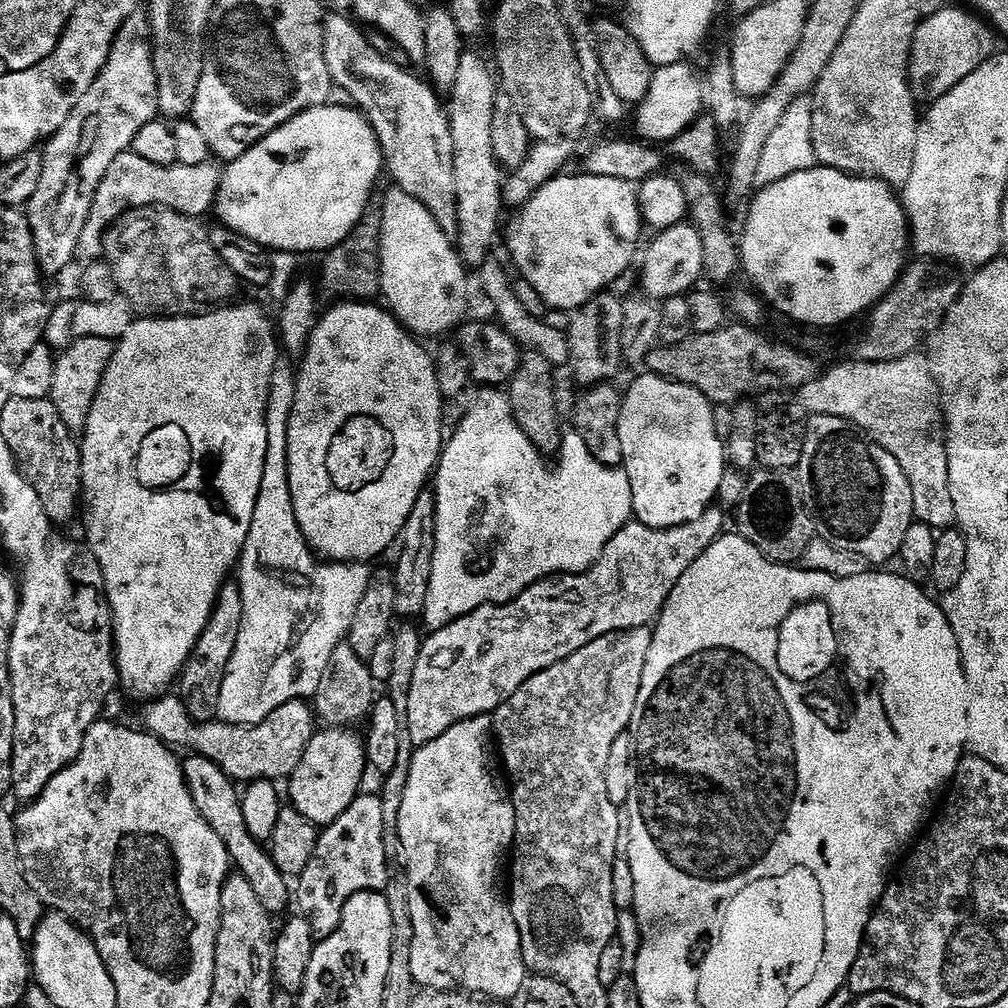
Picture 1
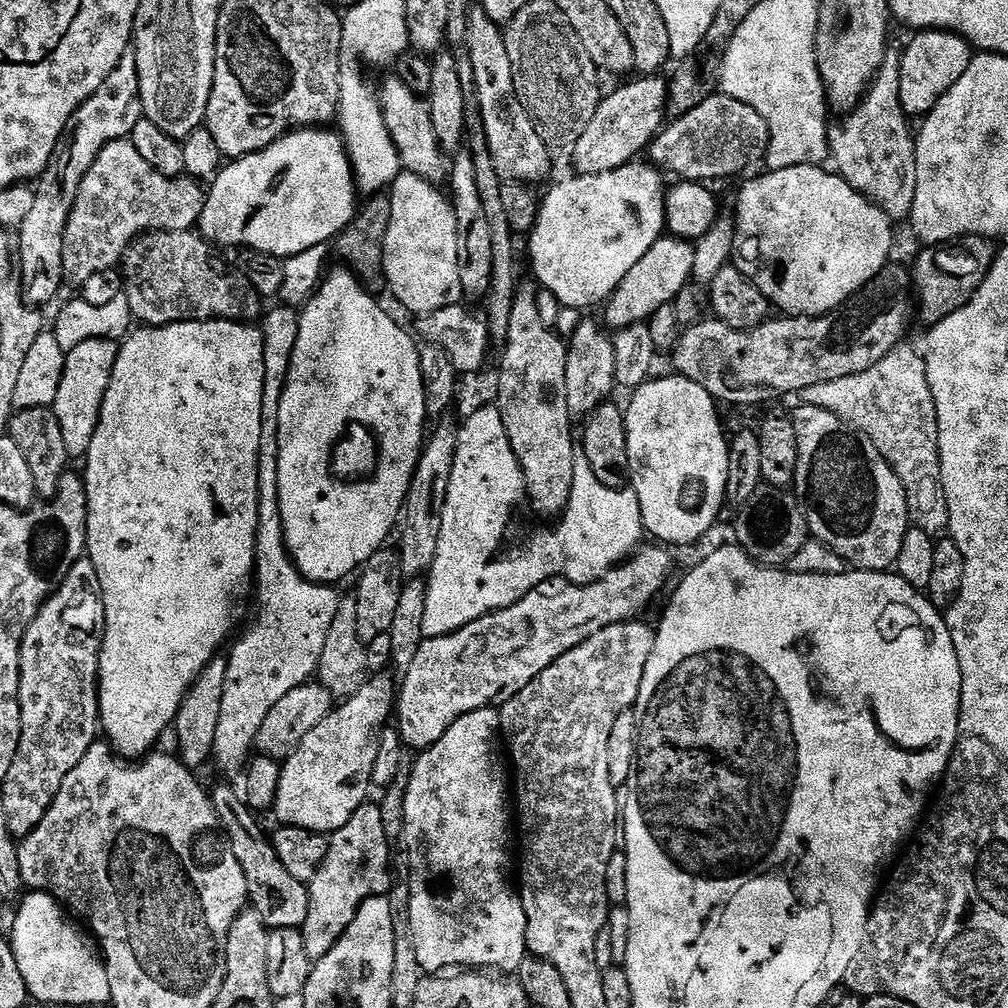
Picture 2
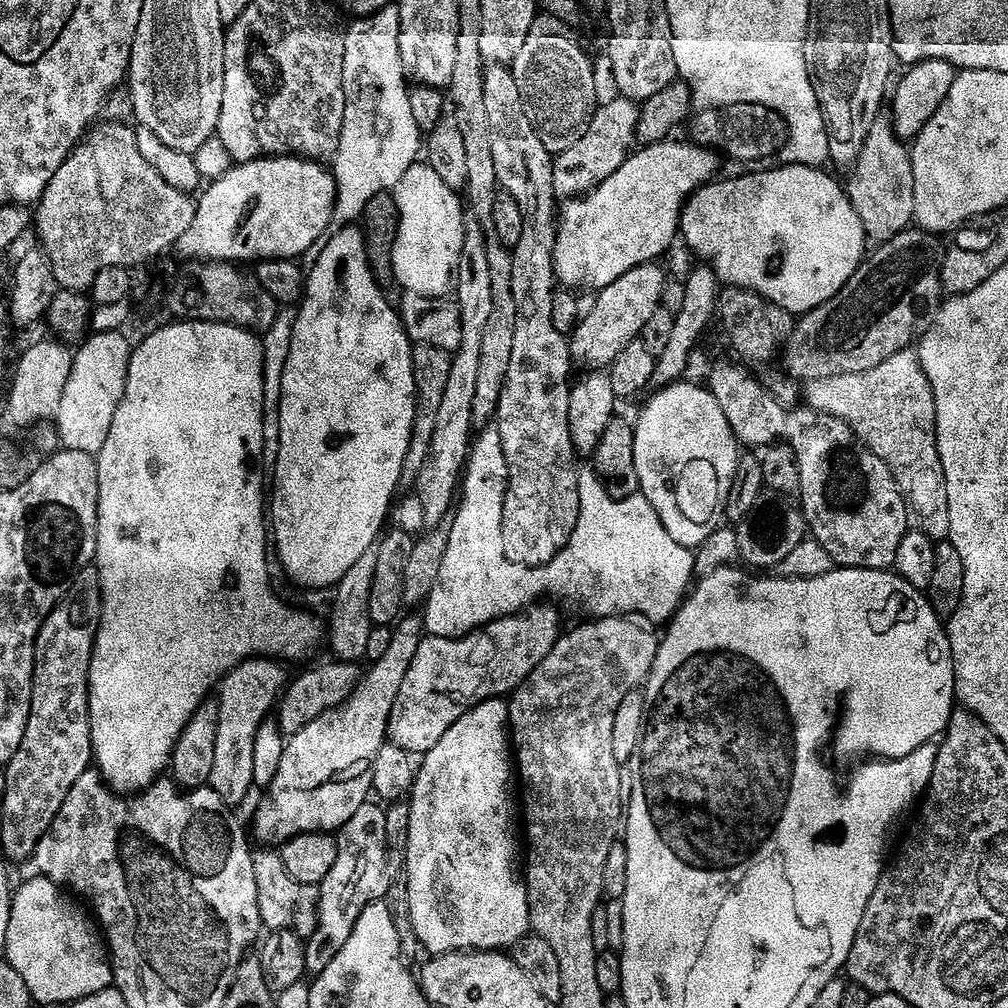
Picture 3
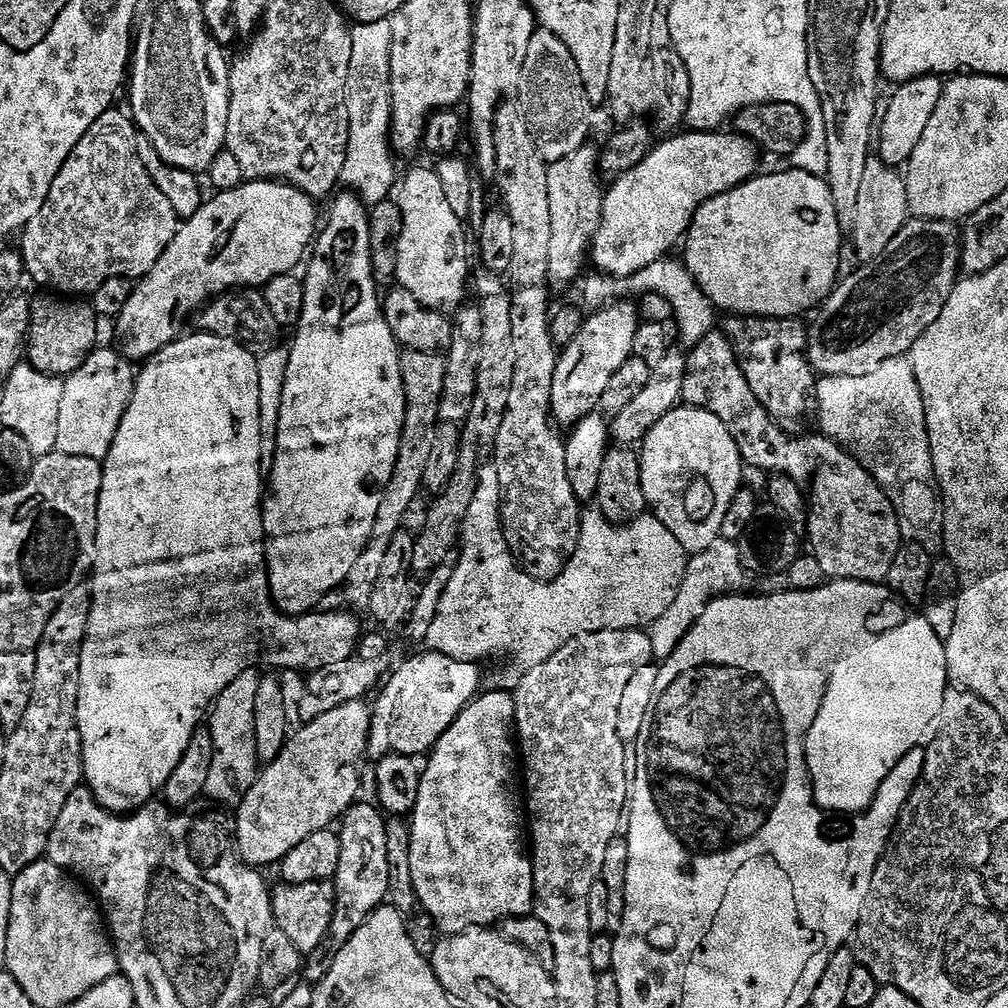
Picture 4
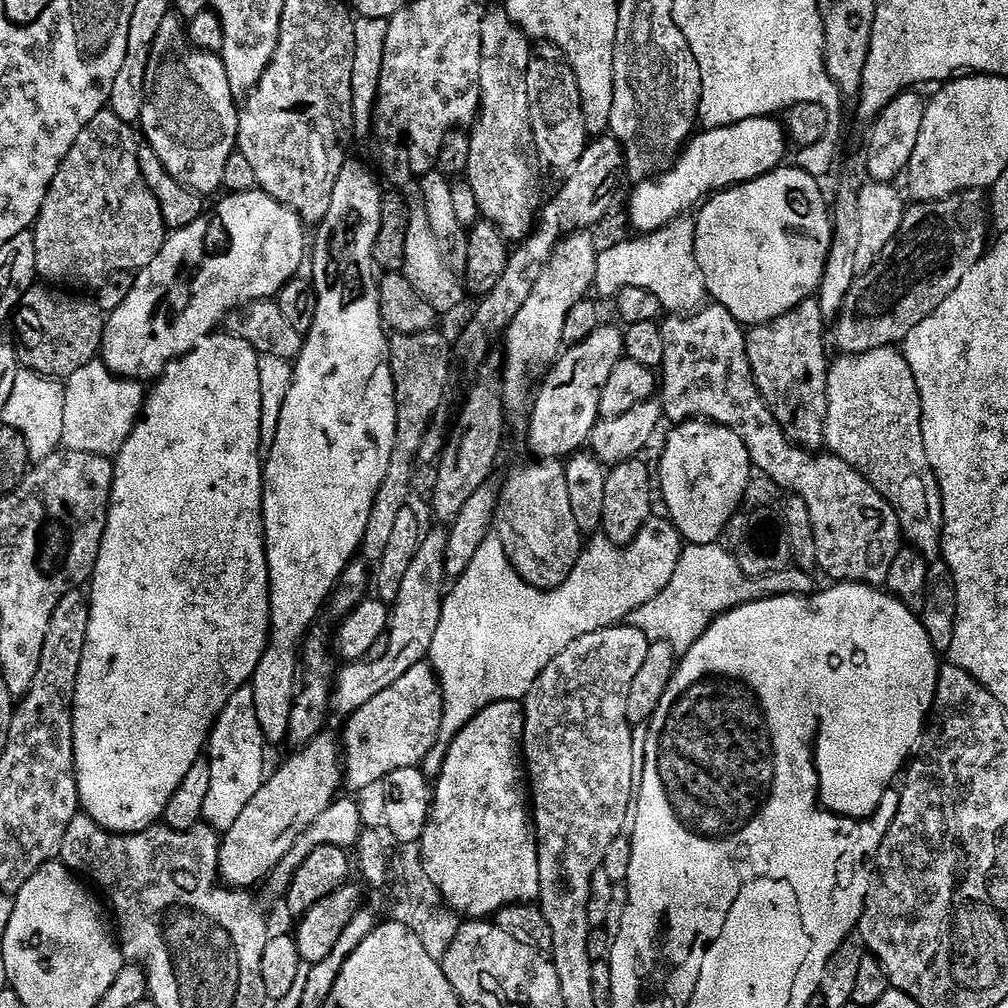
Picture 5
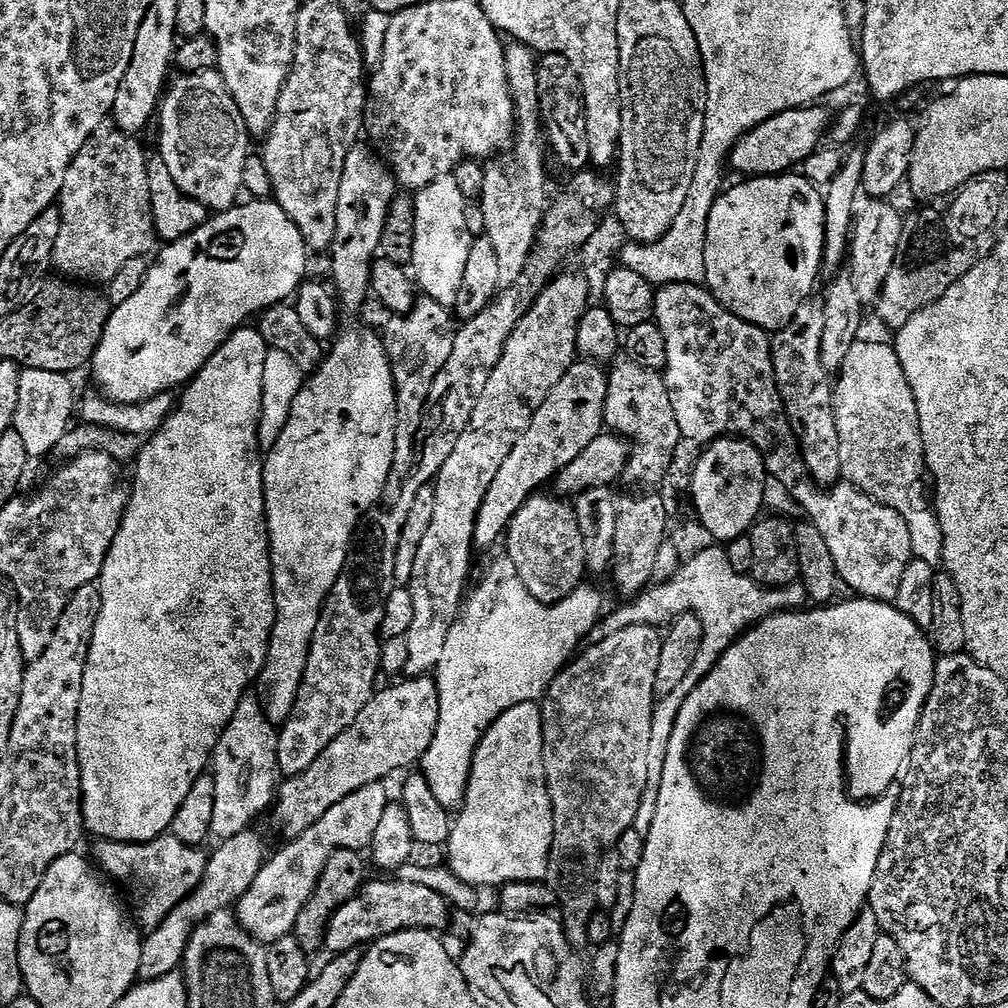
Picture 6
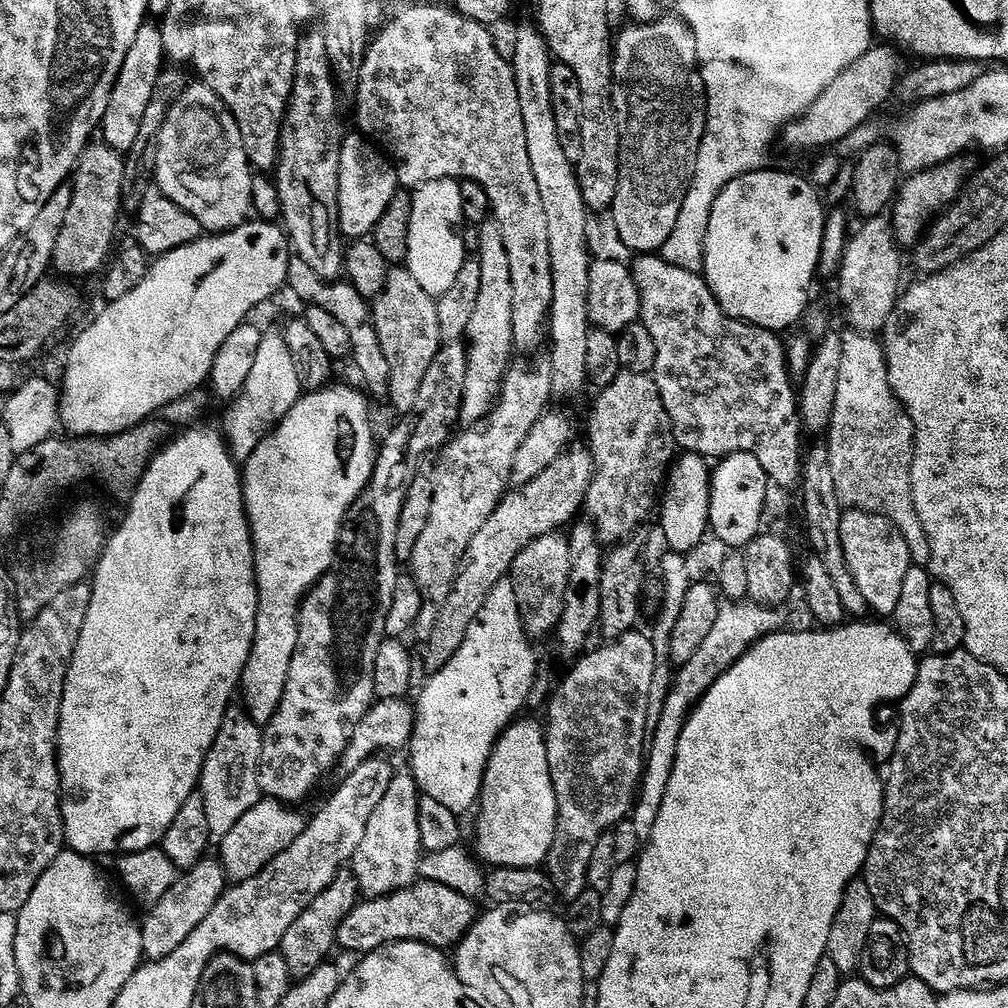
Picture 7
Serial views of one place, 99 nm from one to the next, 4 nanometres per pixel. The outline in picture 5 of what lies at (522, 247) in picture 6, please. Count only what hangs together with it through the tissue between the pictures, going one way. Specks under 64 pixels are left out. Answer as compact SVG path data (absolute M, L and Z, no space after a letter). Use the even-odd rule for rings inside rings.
M503 7L488 8L484 14L482 22L482 70L480 71L480 114L476 117L470 128L470 154L469 164L466 171L466 183L474 190L474 195L478 198L478 206L480 207L480 215L483 219L492 221L500 228L500 232L510 242L521 242L527 239L538 219L538 209L541 207L542 199L536 193L536 168L532 165L532 160L536 156L536 143L532 140L532 123L530 122L530 98L526 90L526 70L530 66L530 54L533 45L530 43L529 37L525 36L524 31L509 18L508 13Z

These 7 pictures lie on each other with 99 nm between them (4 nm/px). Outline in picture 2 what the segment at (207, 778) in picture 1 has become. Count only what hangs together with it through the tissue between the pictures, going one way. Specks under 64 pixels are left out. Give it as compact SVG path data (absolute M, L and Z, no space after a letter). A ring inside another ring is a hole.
M220 784L211 789L212 805L220 820L221 829L232 848L234 858L238 858L238 866L242 866L242 874L246 874L248 899L251 911L260 915L262 922L271 930L274 928L303 929L308 913L308 885L298 882L286 871L286 866L278 862L278 854L274 850L271 839L260 829L257 817L247 803L232 788Z

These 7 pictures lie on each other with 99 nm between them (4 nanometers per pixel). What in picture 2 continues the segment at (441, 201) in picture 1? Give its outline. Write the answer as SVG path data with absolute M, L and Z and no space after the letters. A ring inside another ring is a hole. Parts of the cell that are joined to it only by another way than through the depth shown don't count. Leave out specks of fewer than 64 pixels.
M395 74L384 84L384 96L379 97L380 110L384 114L384 127L400 155L400 163L407 171L418 174L424 180L437 186L443 185L450 176L450 160L440 151L440 143L434 134L434 122L430 122L427 99L416 95Z

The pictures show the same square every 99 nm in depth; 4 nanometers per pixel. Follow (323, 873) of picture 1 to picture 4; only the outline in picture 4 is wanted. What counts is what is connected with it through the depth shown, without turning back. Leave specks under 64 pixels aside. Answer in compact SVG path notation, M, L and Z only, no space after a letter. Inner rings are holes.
M375 803L372 804L353 804L343 817L339 825L341 828L338 828L342 858L338 862L334 877L336 914L332 917L327 940L320 951L307 957L302 968L303 979L312 986L319 984L321 978L330 970L332 958L339 952L340 947L387 901L384 899L388 896L388 883L392 880L392 868L388 865L388 828L384 825L385 817L381 809Z

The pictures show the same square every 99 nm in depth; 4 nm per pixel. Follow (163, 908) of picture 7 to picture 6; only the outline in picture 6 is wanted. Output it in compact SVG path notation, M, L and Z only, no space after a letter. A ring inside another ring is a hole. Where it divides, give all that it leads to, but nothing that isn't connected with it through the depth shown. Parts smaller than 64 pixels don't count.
M245 830L237 836L231 836L229 840L219 841L212 856L210 852L207 857L204 871L195 887L168 909L167 915L149 931L152 933L148 937L143 937L138 965L141 981L165 977L175 964L177 967L196 925L220 909L227 909L250 886L266 859L264 840L252 831Z

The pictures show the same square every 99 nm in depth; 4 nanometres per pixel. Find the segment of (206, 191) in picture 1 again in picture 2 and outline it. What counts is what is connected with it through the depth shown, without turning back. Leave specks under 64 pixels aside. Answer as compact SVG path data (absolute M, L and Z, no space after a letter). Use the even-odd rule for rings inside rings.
M131 139L111 140L94 158L94 166L78 186L74 198L74 206L70 210L70 218L66 222L64 231L64 245L62 246L62 266L64 278L76 290L83 289L85 282L98 270L116 268L124 259L124 252L136 241L137 236L146 232L183 232L195 229L200 222L200 215L204 209L205 189L195 179L173 178L158 174L134 150Z

